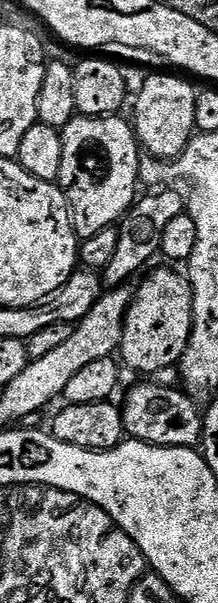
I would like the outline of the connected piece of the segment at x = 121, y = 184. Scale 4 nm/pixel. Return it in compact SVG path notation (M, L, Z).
M77 114L61 131L62 138L62 170L58 181L64 189L64 197L72 210L72 225L81 241L98 234L98 230L106 230L119 225L136 203L138 191L136 184L141 183L140 162L142 149L137 141L133 125L123 120L123 115L114 116L82 116Z

